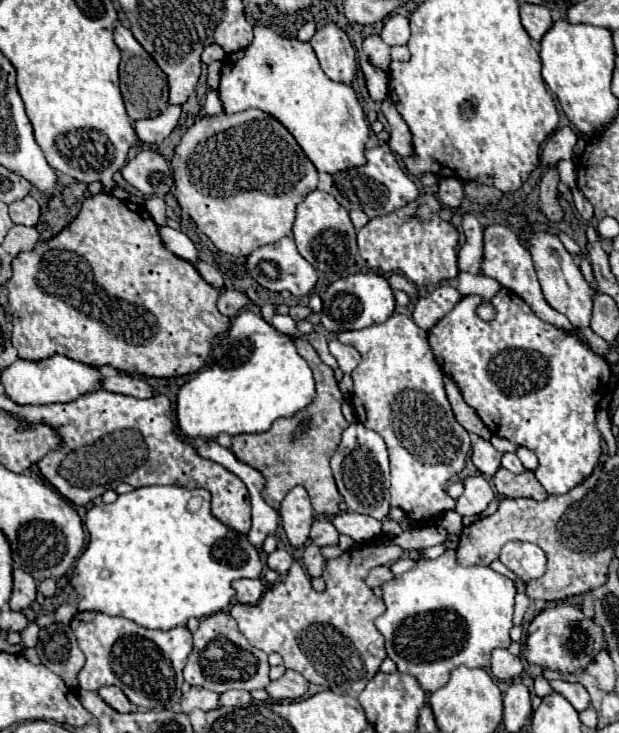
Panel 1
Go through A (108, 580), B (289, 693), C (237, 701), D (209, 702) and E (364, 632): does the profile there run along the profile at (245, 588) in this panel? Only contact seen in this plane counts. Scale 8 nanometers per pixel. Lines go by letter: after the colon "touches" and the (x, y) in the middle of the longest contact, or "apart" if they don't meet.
A: touches (239, 579)
B: apart
C: apart
D: apart
E: touches (252, 603)

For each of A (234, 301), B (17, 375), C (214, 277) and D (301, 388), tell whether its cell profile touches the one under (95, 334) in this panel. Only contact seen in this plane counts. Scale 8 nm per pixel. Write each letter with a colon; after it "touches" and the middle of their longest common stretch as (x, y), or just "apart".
A: touches (218, 308)
B: touches (62, 355)
C: touches (204, 279)
D: touches (206, 364)

